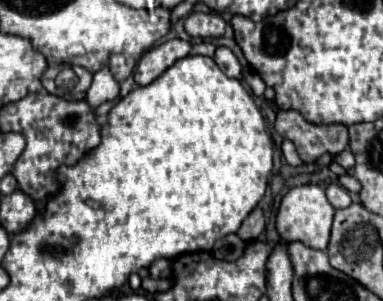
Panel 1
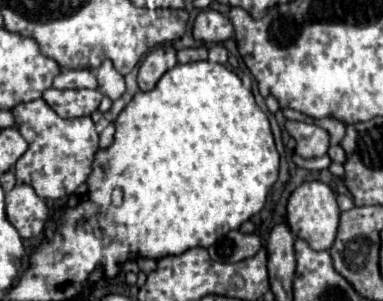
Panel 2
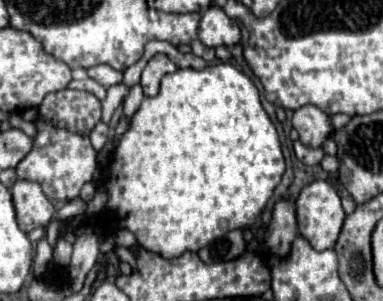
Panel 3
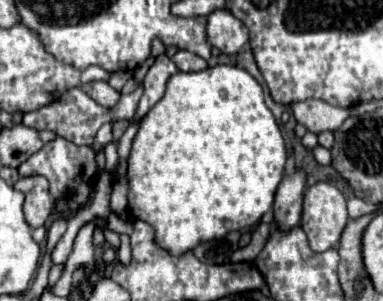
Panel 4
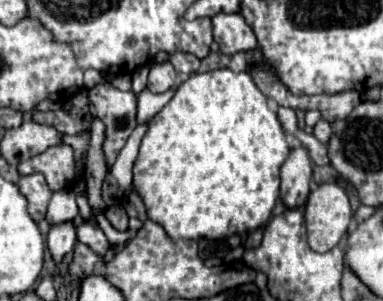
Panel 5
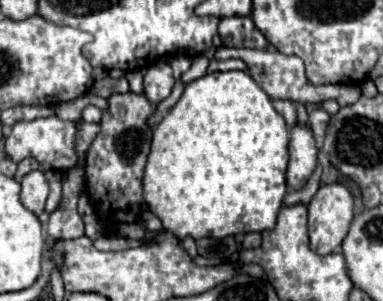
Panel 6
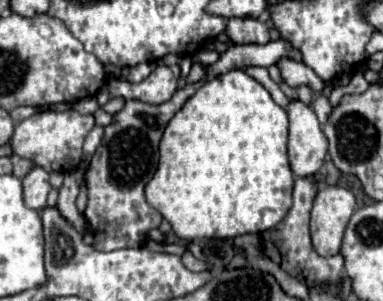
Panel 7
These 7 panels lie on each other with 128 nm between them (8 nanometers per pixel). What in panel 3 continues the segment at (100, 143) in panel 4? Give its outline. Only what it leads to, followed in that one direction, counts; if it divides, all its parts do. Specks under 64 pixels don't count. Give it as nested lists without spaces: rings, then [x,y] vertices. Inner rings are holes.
[[[120,82],[120,84],[114,84],[114,86],[108,88],[106,100],[102,102],[102,122],[104,122],[104,124],[110,122],[114,110],[122,104],[122,100],[126,98],[126,94],[128,94],[128,88],[126,88],[122,82]]]

